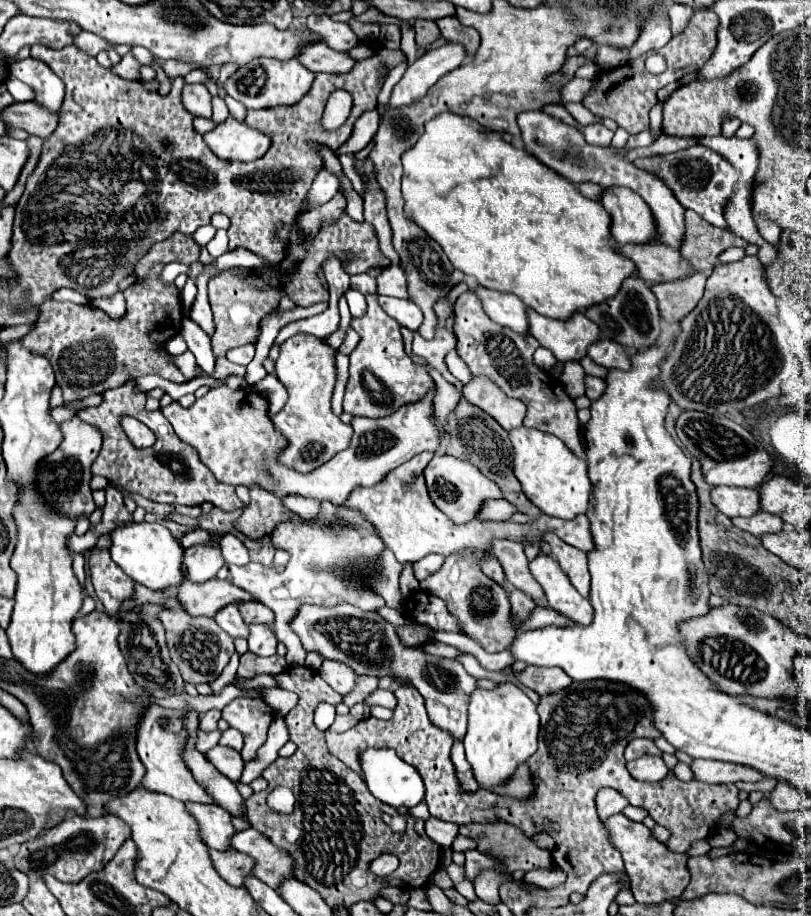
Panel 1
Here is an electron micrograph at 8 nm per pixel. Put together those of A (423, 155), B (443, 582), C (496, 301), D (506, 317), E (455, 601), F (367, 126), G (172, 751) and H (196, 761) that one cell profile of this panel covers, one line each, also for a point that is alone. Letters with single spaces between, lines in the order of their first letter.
A
B E
C D
F
G
H

